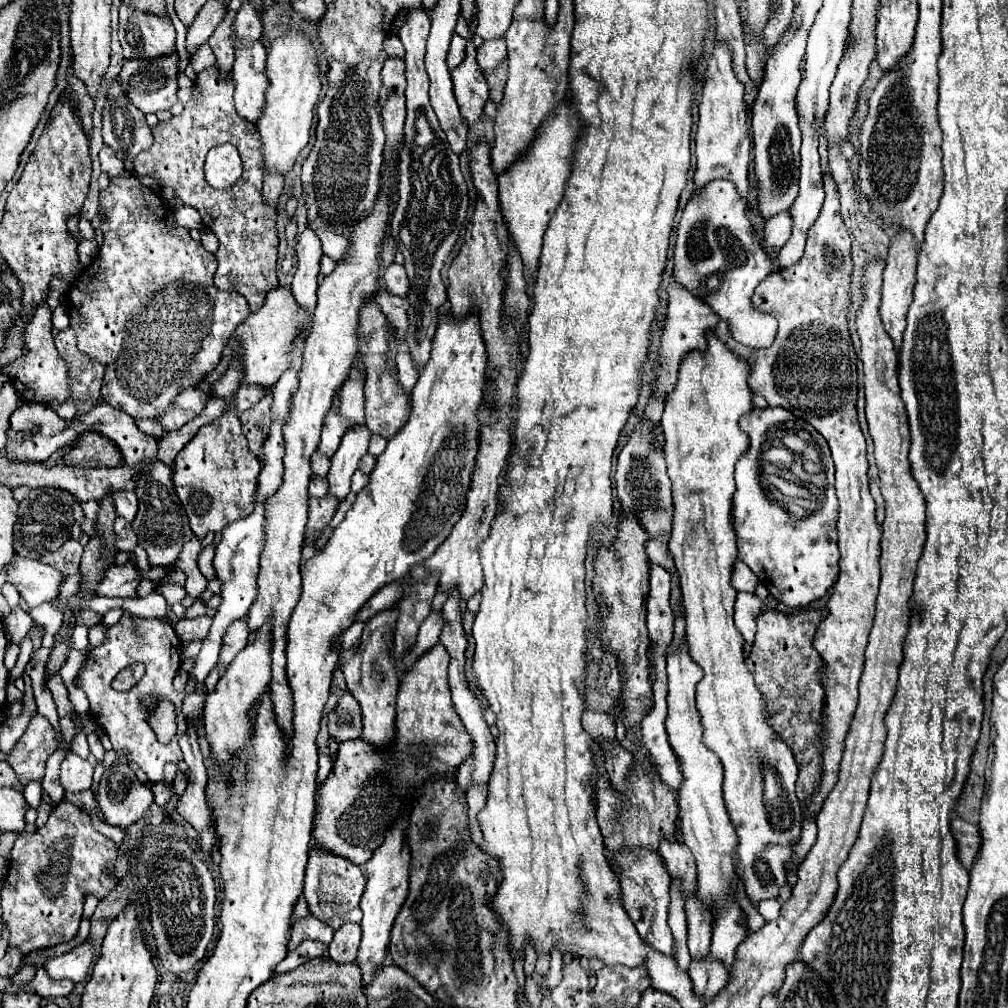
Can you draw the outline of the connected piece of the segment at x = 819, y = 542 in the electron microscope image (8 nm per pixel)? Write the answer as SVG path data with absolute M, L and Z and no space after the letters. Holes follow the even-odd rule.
M755 407L749 415L739 419L739 427L749 437L749 447L735 465L737 491L733 495L733 515L739 557L753 569L773 599L787 607L805 607L823 597L839 573L839 501L835 495L831 457L827 453L823 455L821 473L825 479L813 481L811 495L803 485L795 485L795 481L787 481L779 475L767 475L767 469L761 469L761 451L767 451L771 441L779 441L779 431L783 431L783 407ZM783 501L799 501L799 513L793 513L795 507L791 511L787 507L783 509L783 505L787 505Z

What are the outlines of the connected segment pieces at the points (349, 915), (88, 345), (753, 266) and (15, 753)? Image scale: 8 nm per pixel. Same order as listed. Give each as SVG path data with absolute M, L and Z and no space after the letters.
M317 849L309 853L303 895L309 903L309 911L313 917L327 923L331 929L339 929L345 923L361 923L359 901L363 889L365 889L365 877L359 865L351 865L351 861L343 857L335 857L333 853L323 853Z
M117 177L109 183L109 187L105 191L101 191L101 207L107 215L107 221L101 221L101 229L103 229L103 245L101 245L101 251L97 255L97 259L85 267L81 271L81 275L77 277L77 281L71 285L69 289L69 317L71 317L71 329L75 329L75 337L77 337L77 349L99 361L103 367L105 367L105 377L103 377L103 387L101 387L101 397L105 403L113 405L115 409L123 409L127 415L131 415L135 421L139 419L161 419L165 415L165 411L173 405L175 397L187 389L187 387L197 387L197 383L211 373L211 369L215 369L221 361L221 355L223 355L223 349L227 345L227 339L233 335L233 331L237 329L237 325L241 321L245 321L249 317L249 305L247 305L247 299L235 291L221 291L215 287L213 283L213 275L217 271L217 257L209 251L203 249L201 241L195 241L189 231L181 225L175 223L175 217L173 217L173 209L165 205L165 201L153 193L149 187L143 187L137 177Z
M717 179L697 191L679 221L675 277L729 325L729 333L737 343L761 349L775 339L777 321L771 315L757 311L751 303L751 295L771 273L771 261L767 261L767 255L751 229L745 207L747 199L741 199L739 193L735 193L735 187L725 179Z
M35 715L7 755L7 763L15 771L21 785L29 781L39 781L45 775L45 761L57 749L55 729L43 715Z

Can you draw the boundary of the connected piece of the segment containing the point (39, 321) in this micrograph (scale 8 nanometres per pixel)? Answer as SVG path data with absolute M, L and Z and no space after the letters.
M41 301L33 315L29 315L23 321L23 345L25 345L25 355L19 359L7 363L1 371L11 377L19 397L27 403L49 403L53 399L57 401L67 401L67 367L63 361L59 361L53 335L51 335L51 307L47 301Z

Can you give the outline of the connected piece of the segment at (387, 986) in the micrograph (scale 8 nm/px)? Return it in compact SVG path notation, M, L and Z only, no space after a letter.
M381 965L373 979L375 981L367 989L367 997L371 997L371 999L383 999L385 995L399 991L399 989L409 989L421 1001L425 1001L425 997L427 997L427 991L423 989L423 985L409 973L403 973L403 969L399 969L397 965L389 965L389 967Z

